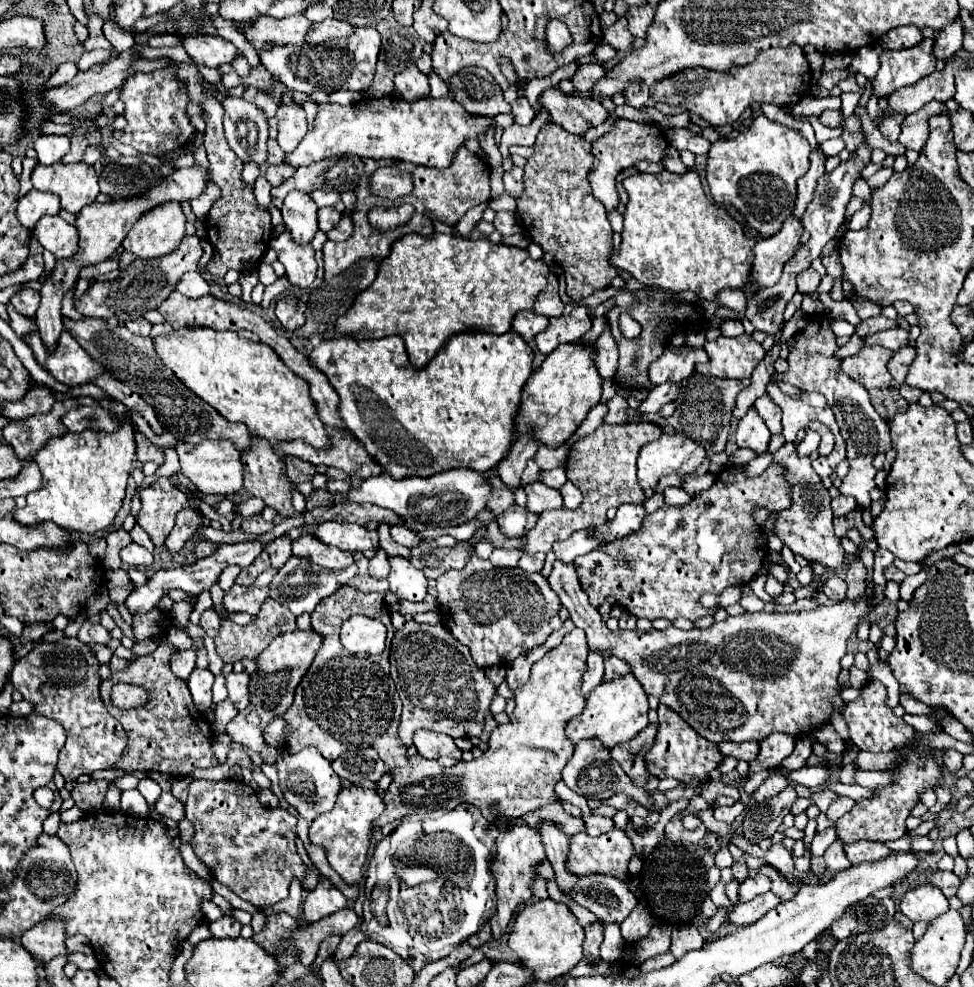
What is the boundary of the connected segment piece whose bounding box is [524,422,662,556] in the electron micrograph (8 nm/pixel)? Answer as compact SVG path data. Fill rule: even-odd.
M650 422L618 424L618 426L602 424L600 428L594 430L594 434L578 440L568 454L566 474L568 474L568 480L576 488L580 488L584 500L576 510L560 508L560 510L546 510L544 514L540 514L536 528L532 528L526 534L528 544L524 548L524 554L530 554L530 556L536 552L548 554L554 542L568 538L572 532L604 524L608 520L606 518L608 508L644 502L646 496L636 480L636 458L638 458L640 448L648 442L658 440L660 434L662 434L660 426L650 424Z

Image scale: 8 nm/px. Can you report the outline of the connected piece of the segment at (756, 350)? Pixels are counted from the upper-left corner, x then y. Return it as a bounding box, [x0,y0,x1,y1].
[696,334,766,380]

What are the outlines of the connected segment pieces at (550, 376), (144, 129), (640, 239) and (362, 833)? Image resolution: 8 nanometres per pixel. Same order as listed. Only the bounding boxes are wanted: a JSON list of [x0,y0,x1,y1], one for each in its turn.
[[516,342,602,448],[114,70,194,158],[610,170,756,300],[310,788,384,886]]

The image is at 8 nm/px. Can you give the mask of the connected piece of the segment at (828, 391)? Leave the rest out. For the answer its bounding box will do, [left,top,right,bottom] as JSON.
[782,312,892,528]

